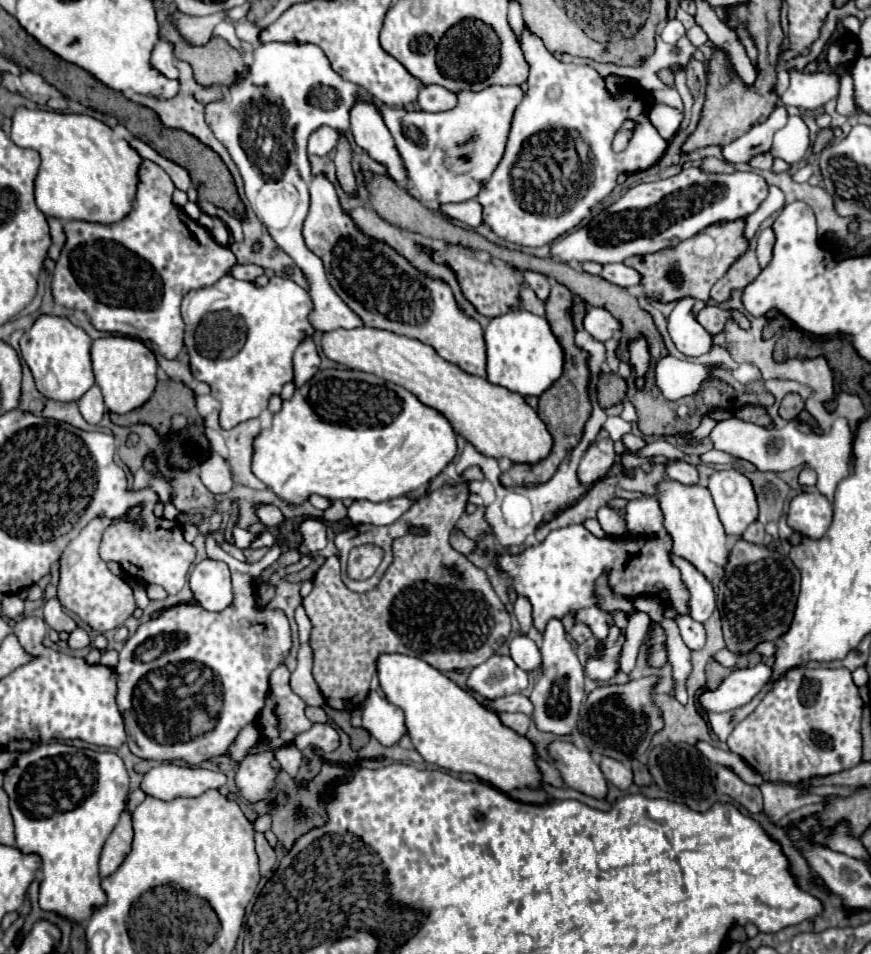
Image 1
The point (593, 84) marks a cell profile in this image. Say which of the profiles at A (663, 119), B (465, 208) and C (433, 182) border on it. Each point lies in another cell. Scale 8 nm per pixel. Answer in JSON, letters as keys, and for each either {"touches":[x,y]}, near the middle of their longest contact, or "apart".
{"A":{"touches":[655,125]},"B":{"touches":[481,210]},"C":{"touches":[506,142]}}

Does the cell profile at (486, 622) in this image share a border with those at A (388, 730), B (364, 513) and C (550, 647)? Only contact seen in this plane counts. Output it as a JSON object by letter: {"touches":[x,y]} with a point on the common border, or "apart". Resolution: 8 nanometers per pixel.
{"A":{"touches":[364,699]},"B":{"touches":[413,503]},"C":"apart"}

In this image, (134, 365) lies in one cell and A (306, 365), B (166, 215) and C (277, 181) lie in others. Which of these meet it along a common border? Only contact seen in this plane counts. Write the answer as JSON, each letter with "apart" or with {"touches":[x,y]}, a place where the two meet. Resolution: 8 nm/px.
{"A":"apart","B":{"touches":[126,335]},"C":"apart"}

